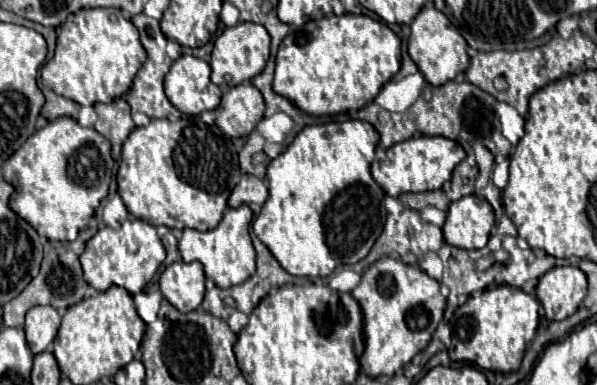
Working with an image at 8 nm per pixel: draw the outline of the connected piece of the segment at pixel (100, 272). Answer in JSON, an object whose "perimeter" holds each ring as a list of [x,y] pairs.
{"perimeter":[[[128,217],[118,229],[102,227],[92,239],[88,239],[86,249],[80,255],[80,265],[84,281],[96,291],[106,291],[112,283],[116,283],[134,295],[156,275],[164,257],[166,251],[156,233],[156,227],[142,219]]]}

